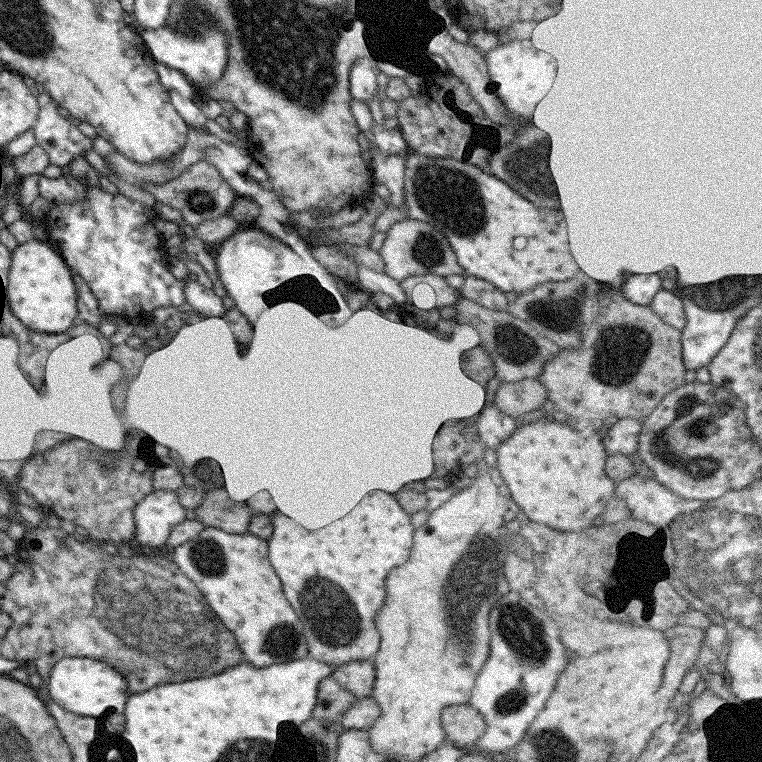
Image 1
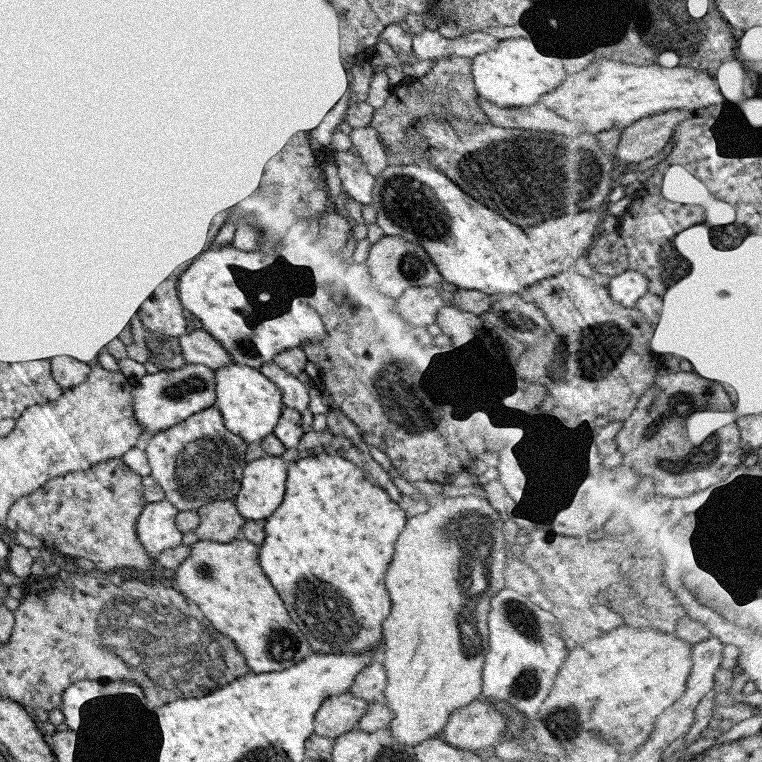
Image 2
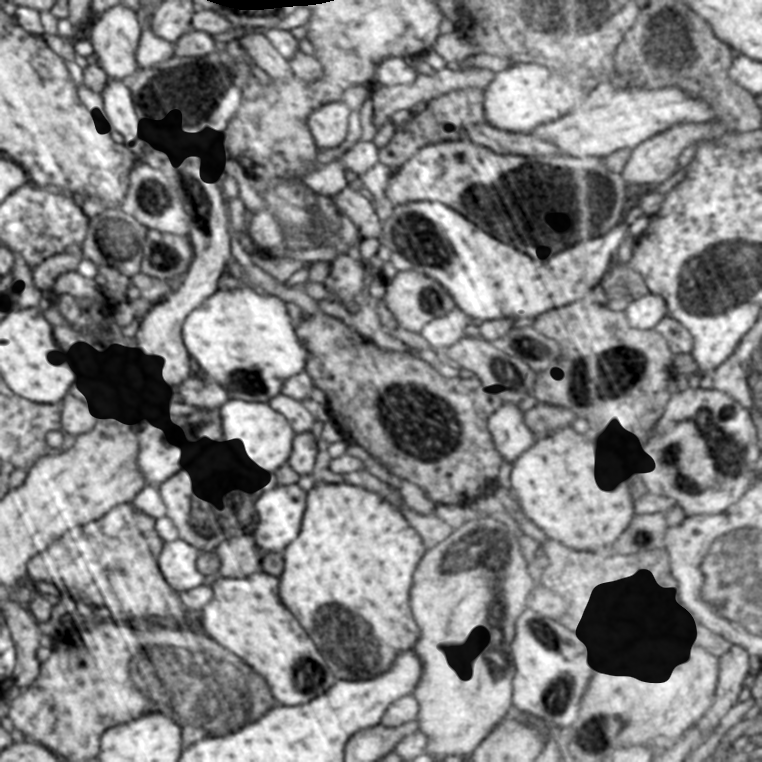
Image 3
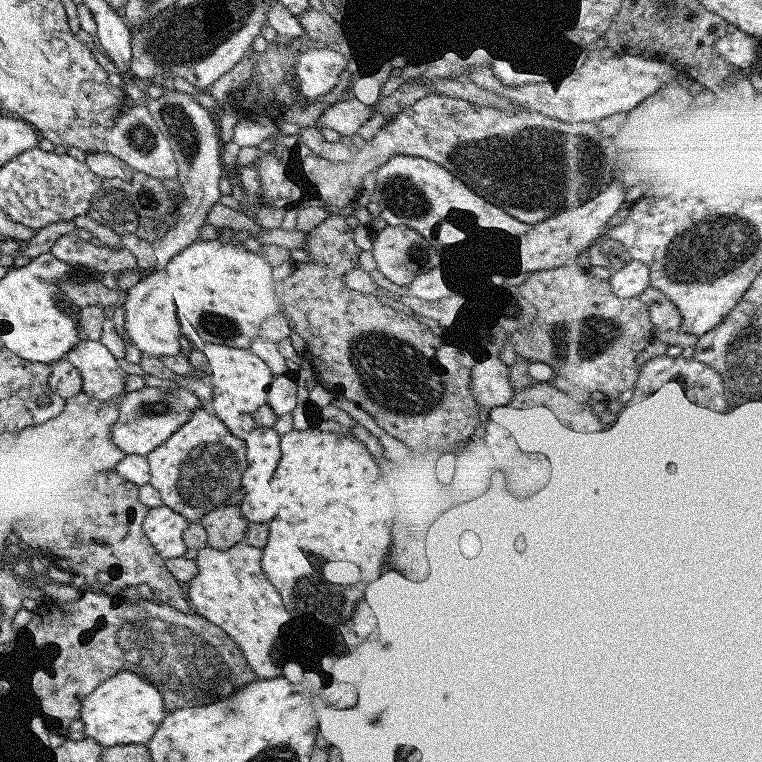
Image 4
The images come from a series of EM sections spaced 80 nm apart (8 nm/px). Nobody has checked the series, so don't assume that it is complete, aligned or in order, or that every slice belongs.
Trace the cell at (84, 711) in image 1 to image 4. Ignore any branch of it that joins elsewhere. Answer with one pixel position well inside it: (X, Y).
(124, 710)

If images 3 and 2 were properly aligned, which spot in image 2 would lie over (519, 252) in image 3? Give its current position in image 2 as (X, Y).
(506, 221)

